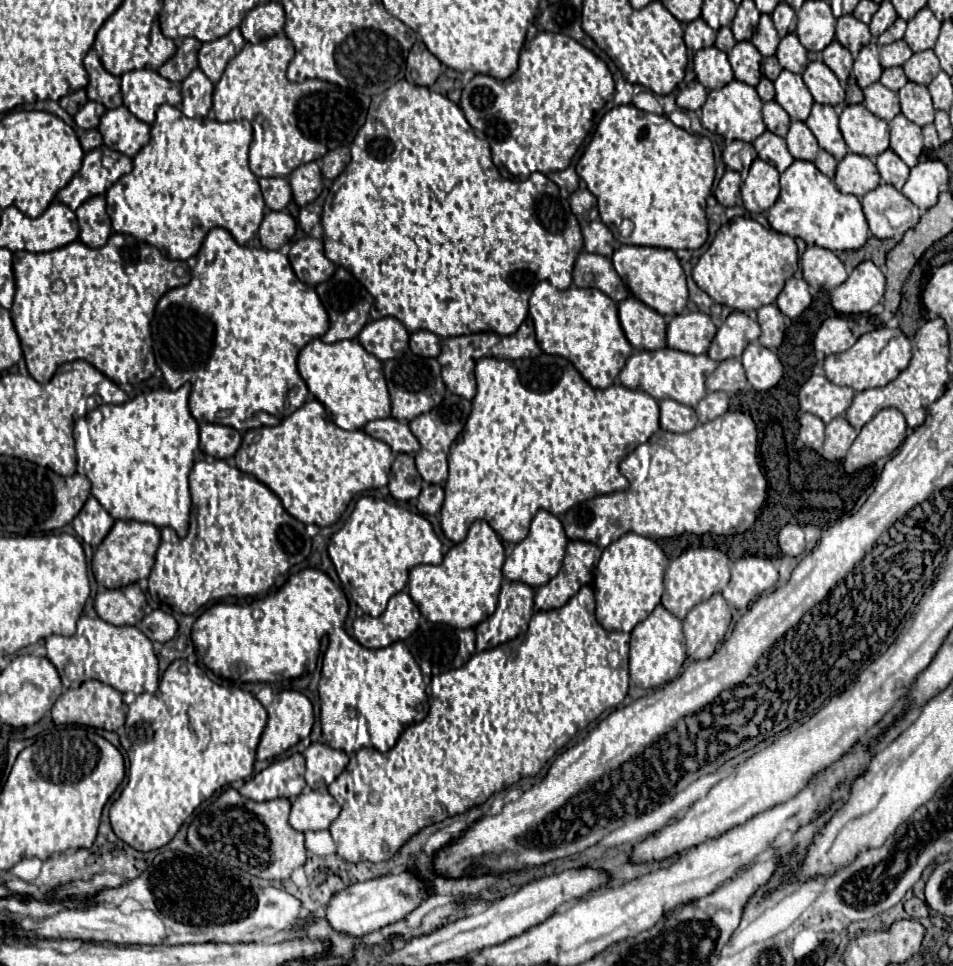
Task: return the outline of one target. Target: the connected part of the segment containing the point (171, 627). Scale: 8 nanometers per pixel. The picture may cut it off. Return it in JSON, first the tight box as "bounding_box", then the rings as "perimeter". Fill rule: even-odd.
{"bounding_box":[140,610,178,642],"perimeter":[[[154,610],[152,614],[144,616],[142,624],[140,624],[142,632],[152,640],[152,642],[168,642],[174,638],[178,626],[172,614],[166,614],[162,610]]]}

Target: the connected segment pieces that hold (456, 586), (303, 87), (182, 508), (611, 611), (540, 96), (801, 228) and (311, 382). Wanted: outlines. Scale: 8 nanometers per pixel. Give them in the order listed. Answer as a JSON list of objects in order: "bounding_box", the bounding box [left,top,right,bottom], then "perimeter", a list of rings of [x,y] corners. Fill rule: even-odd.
[{"bounding_box":[408,520,504,628],"perimeter":[[[478,520],[470,526],[466,540],[448,550],[442,564],[420,564],[410,570],[408,592],[426,620],[454,628],[474,628],[496,610],[502,584],[502,564],[504,546],[500,538],[486,522]]]},{"bounding_box":[214,36,370,176],"perimeter":[[[272,36],[258,44],[246,44],[226,66],[220,82],[214,86],[214,116],[218,122],[238,120],[238,116],[250,120],[254,138],[250,144],[250,170],[256,176],[288,176],[300,164],[322,158],[336,146],[350,146],[360,124],[366,120],[370,98],[366,94],[344,90],[324,80],[306,80],[302,84],[286,78],[286,66],[294,56],[292,42],[284,36]]]},{"bounding_box":[73,382,198,538],"perimeter":[[[188,382],[178,390],[152,390],[118,406],[98,406],[76,421],[73,430],[76,471],[88,476],[92,484],[92,496],[114,520],[136,520],[154,524],[156,528],[168,526],[174,528],[180,538],[186,536],[192,504],[188,474],[194,466],[194,452],[198,450],[198,422],[188,410],[188,394]],[[148,416],[170,416],[170,426],[166,426],[168,422],[164,422],[168,418]]]},{"bounding_box":[594,532,668,632],"perimeter":[[[628,532],[612,542],[604,552],[594,571],[594,598],[596,620],[606,630],[632,632],[658,604],[664,592],[662,576],[668,568],[668,558],[662,548],[636,532]]]},{"bounding_box":[460,32,614,178],"perimeter":[[[538,32],[528,40],[520,52],[520,64],[516,74],[500,82],[492,76],[476,74],[464,88],[460,108],[480,138],[486,138],[492,148],[492,160],[500,174],[514,178],[528,178],[532,172],[560,172],[568,168],[572,156],[582,146],[592,128],[592,118],[598,106],[602,106],[614,94],[614,80],[604,60],[594,56],[576,40],[564,34]]]},{"bounding_box":[768,160,868,252],"perimeter":[[[794,160],[792,166],[780,174],[780,186],[780,196],[768,210],[772,230],[792,238],[802,238],[806,244],[816,244],[832,252],[858,250],[866,244],[868,224],[860,200],[852,194],[842,194],[812,162]]]},{"bounding_box":[298,338,390,430],"perimeter":[[[320,338],[308,342],[298,356],[298,372],[308,390],[320,400],[330,420],[344,430],[360,430],[364,424],[390,416],[390,398],[382,374],[382,362],[366,352],[358,340],[326,344]]]}]

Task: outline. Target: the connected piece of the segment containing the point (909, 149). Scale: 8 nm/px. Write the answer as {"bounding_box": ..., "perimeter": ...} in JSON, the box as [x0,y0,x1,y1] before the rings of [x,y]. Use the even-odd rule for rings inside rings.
{"bounding_box":[888,114,924,168],"perimeter":[[[898,114],[894,120],[888,122],[888,126],[890,126],[890,150],[894,150],[906,166],[914,168],[924,148],[920,128],[914,122],[910,122],[904,114]]]}

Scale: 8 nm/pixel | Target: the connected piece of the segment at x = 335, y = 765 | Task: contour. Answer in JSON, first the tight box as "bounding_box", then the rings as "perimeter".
{"bounding_box":[303,742,348,790],"perimeter":[[[314,742],[303,752],[306,770],[304,778],[307,786],[318,790],[322,786],[330,786],[332,780],[346,768],[348,756],[342,750],[334,750],[328,744]]]}

